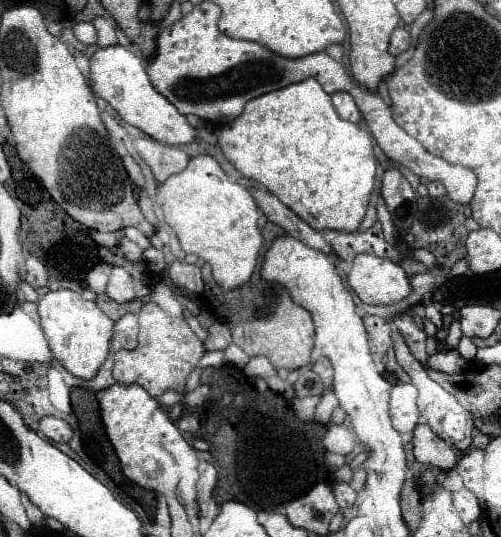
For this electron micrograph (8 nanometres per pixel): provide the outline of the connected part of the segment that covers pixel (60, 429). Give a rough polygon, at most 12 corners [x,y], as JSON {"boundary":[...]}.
{"boundary":[[54,416],[42,418],[38,432],[62,444],[72,428]]}

